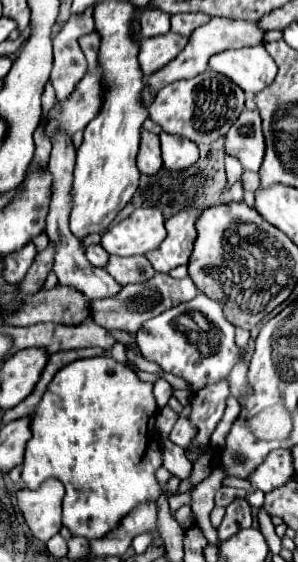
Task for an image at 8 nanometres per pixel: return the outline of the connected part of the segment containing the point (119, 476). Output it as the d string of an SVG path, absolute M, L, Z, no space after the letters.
M99 356L75 360L63 366L37 404L31 418L31 438L25 446L21 478L31 490L39 488L43 480L51 476L57 476L63 482L63 524L73 536L87 536L89 540L105 536L137 504L159 496L159 482L155 480L155 470L161 466L159 436L155 432L159 410L151 390L153 384L143 382L127 366L119 364L111 356Z

